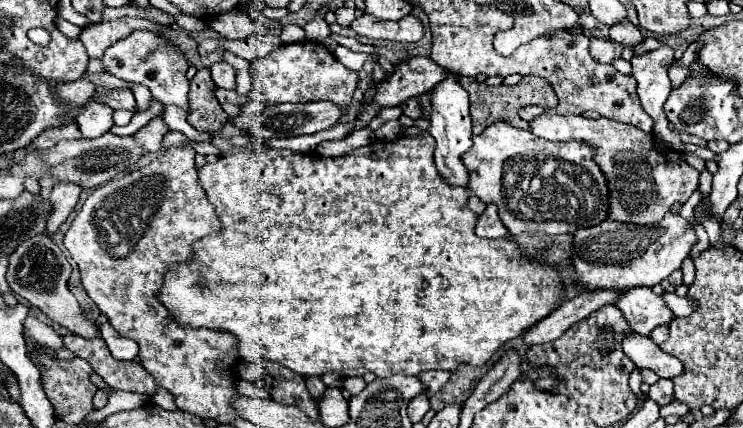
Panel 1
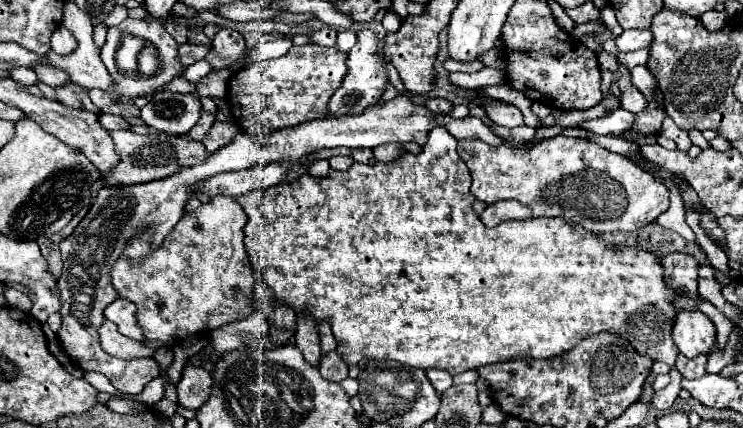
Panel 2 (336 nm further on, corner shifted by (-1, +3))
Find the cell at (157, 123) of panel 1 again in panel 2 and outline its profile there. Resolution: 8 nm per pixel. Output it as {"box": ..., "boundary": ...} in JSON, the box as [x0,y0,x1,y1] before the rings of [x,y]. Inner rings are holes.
{"box":[141,93,201,135],"boundary":[[[155,93],[149,97],[149,103],[141,109],[141,119],[145,125],[169,135],[185,135],[191,127],[197,125],[199,117],[201,101],[193,99],[191,93]]]}

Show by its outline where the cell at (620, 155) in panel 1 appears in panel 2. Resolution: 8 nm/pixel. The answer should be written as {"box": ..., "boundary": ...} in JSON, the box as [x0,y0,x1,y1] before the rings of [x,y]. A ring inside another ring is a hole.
{"box":[471,89,523,129],"boundary":[[[475,89],[475,91],[473,91],[471,103],[483,107],[485,113],[487,113],[487,117],[489,117],[495,125],[511,127],[511,129],[523,125],[523,115],[521,115],[521,111],[519,111],[515,105],[495,101],[495,99],[491,99],[483,89]]]}

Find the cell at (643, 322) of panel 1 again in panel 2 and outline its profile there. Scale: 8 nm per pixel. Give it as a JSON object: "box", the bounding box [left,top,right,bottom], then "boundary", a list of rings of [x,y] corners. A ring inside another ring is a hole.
{"box":[673,311,715,359],"boundary":[[[681,311],[673,325],[673,341],[679,351],[693,359],[697,355],[709,355],[715,345],[715,325],[701,311]]]}

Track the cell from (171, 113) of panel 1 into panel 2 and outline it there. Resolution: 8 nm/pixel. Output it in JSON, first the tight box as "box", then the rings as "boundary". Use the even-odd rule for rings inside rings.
{"box":[185,59,211,81],"boundary":[[[201,59],[201,61],[197,61],[197,63],[193,63],[193,65],[189,65],[187,69],[185,69],[185,79],[187,81],[197,81],[197,79],[201,79],[201,77],[205,77],[205,67],[211,67],[205,59]]]}

